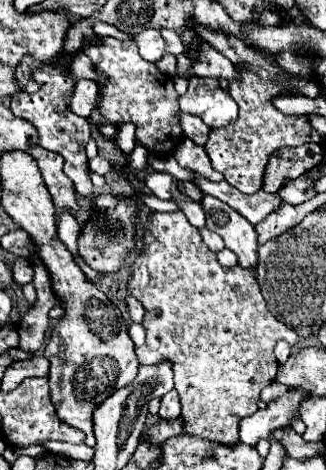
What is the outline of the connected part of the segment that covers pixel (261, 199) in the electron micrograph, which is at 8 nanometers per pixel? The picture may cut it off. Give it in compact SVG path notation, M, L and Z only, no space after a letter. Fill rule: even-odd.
M197 175L197 179L199 179L199 189L203 189L203 193L209 193L209 195L221 199L223 203L227 203L229 207L237 209L253 225L261 223L269 213L273 213L281 205L281 197L277 197L277 193L269 195L265 191L257 191L253 195L245 195L225 181L213 183L201 175Z

